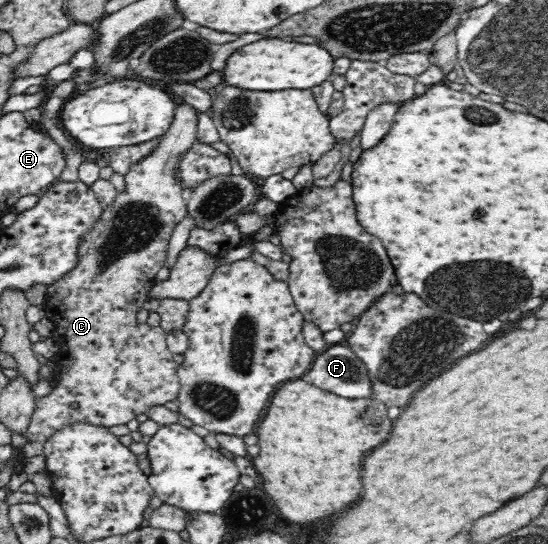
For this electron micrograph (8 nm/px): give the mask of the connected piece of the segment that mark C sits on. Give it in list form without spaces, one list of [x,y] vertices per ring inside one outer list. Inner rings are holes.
[[[183,103],[174,111],[168,131],[150,155],[132,163],[124,175],[124,189],[117,191],[116,199],[102,206],[100,220],[80,239],[78,261],[70,272],[46,285],[44,313],[54,323],[52,339],[60,350],[51,361],[52,391],[35,398],[35,409],[28,430],[29,442],[46,442],[58,429],[77,422],[104,426],[127,425],[150,408],[176,402],[180,386],[177,369],[179,363],[167,348],[166,333],[161,326],[140,324],[136,318],[148,301],[151,287],[157,283],[156,273],[164,267],[170,234],[187,217],[186,191],[179,179],[179,161],[197,141],[197,114],[192,106]]]

